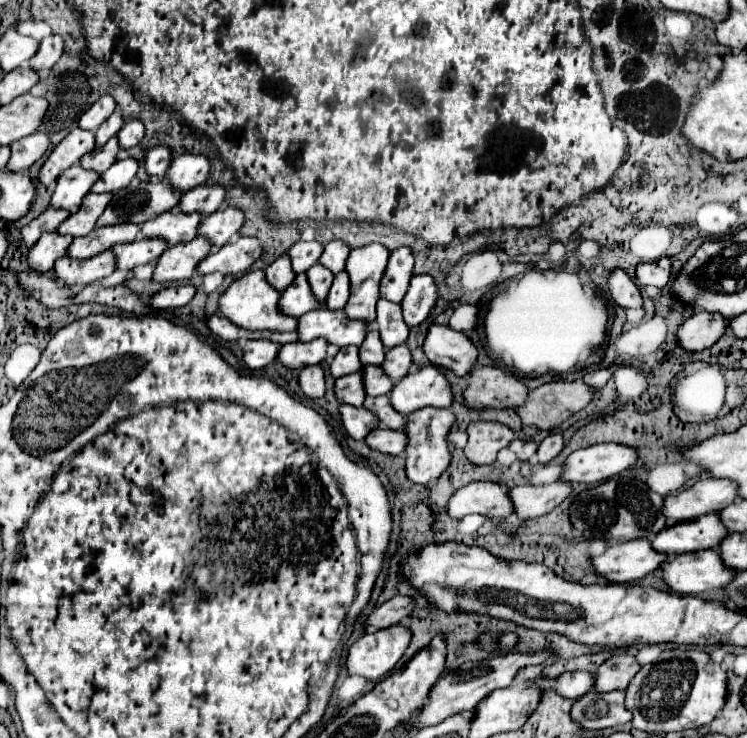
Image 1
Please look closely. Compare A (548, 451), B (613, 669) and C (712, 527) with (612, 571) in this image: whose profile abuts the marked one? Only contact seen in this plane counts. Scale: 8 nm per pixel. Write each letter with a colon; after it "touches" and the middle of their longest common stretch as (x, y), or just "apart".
A: apart
B: apart
C: touches (656, 551)

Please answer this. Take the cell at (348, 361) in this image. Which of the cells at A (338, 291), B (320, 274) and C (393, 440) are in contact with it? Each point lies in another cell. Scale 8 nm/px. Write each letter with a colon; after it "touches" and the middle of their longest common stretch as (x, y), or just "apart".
A: apart
B: apart
C: apart

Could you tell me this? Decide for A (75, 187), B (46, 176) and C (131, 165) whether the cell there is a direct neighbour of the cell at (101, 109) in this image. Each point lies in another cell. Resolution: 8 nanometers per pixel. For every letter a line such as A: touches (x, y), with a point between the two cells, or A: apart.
A: apart
B: touches (85, 129)
C: apart

